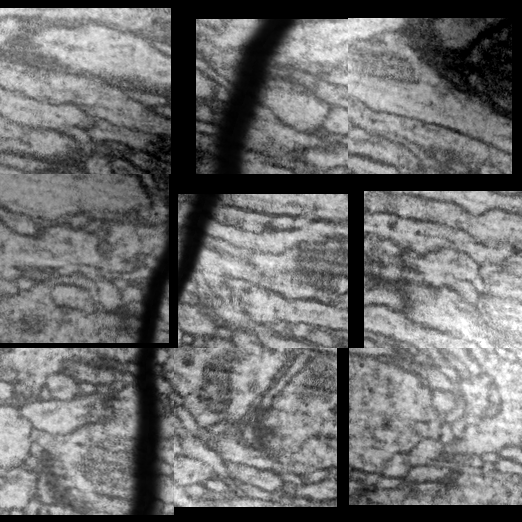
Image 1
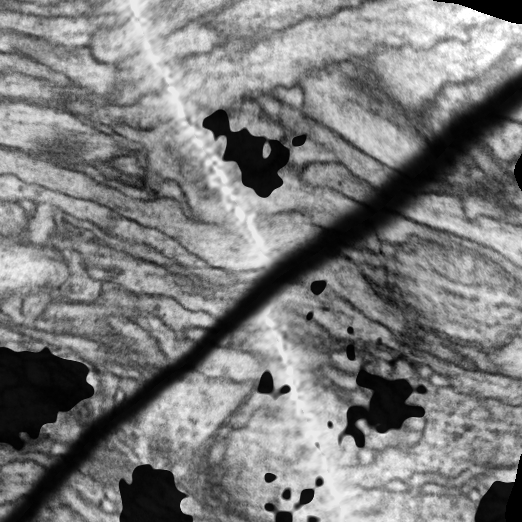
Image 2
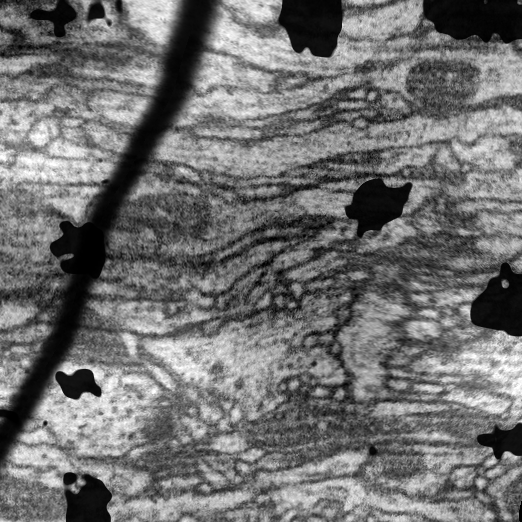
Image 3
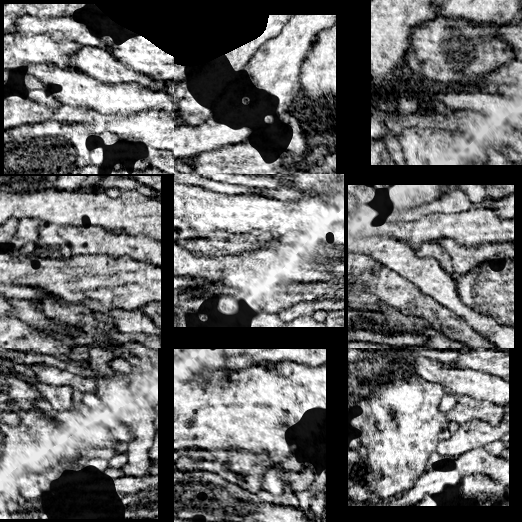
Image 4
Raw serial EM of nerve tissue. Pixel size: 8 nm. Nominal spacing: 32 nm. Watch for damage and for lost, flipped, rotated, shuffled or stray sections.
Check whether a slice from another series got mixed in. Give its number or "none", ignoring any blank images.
none

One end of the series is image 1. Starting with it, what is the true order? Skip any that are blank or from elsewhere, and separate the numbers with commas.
1, 2, 3, 4

